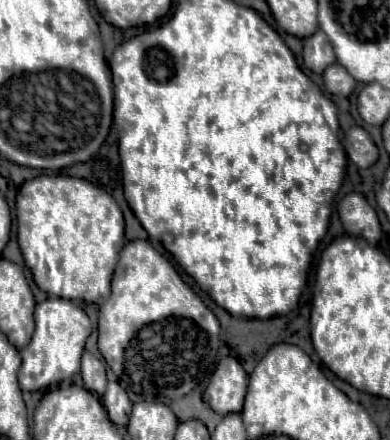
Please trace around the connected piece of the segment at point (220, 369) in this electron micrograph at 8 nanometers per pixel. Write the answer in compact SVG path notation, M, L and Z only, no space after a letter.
M224 357L210 377L204 401L220 415L242 411L248 375L234 357Z

